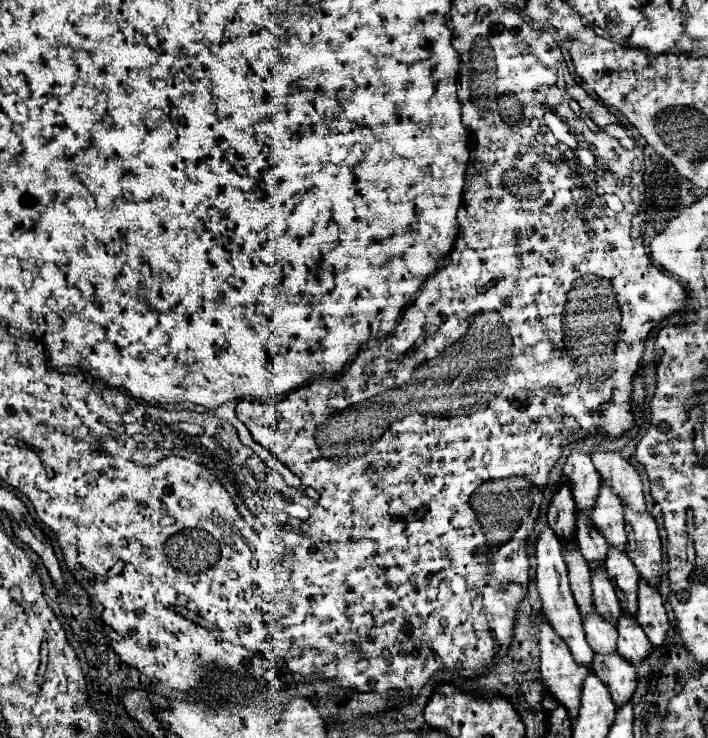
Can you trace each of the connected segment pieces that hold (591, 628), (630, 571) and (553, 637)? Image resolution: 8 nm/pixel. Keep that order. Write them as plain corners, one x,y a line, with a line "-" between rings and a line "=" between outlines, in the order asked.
597,610
583,618
583,628
587,634
587,642
595,652
607,654
617,650
617,628
609,620
605,620
=
609,546
607,558
605,558
605,568
609,570
609,578
615,586
617,598
621,602
621,610
629,610
633,616
637,614
637,584
639,584
639,574
633,562
629,562
629,556
615,546
=
543,614
539,648
543,684
563,706
567,706
569,716
573,718
573,714
577,714
577,702
581,698
581,682
587,678
589,670
587,666
581,666
573,660
569,646
563,642
563,638
557,636
557,632

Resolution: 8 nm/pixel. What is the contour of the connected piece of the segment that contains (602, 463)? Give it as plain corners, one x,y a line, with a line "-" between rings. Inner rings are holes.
601,446
593,450
591,460
601,478
613,482
613,490
617,490
619,498
625,498
625,502
629,502
637,512
645,510
643,482
635,466
631,466
619,452
609,452

